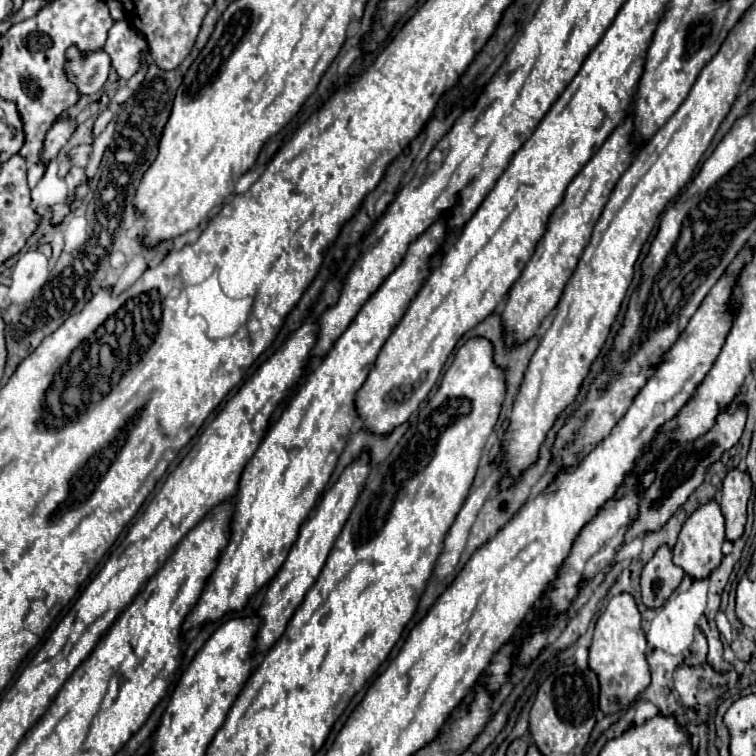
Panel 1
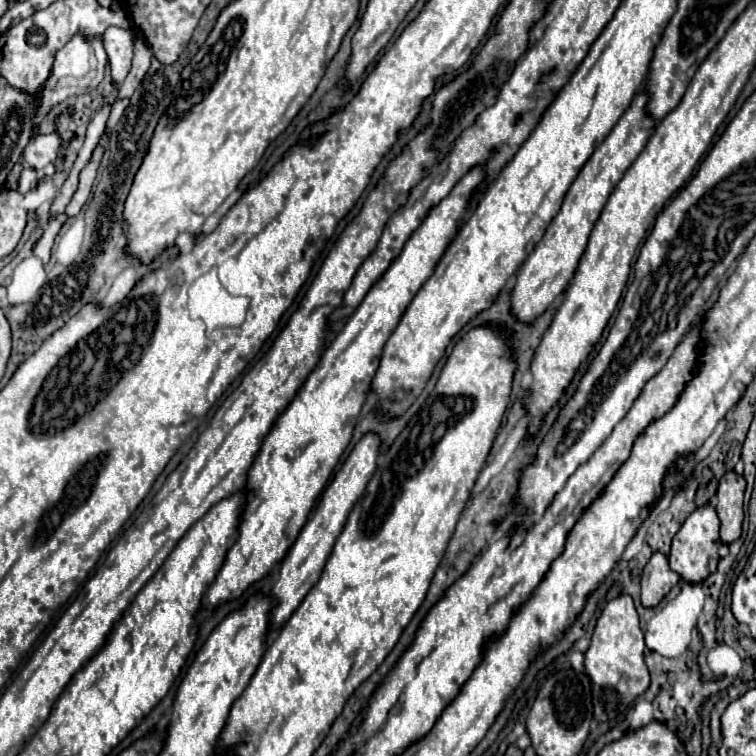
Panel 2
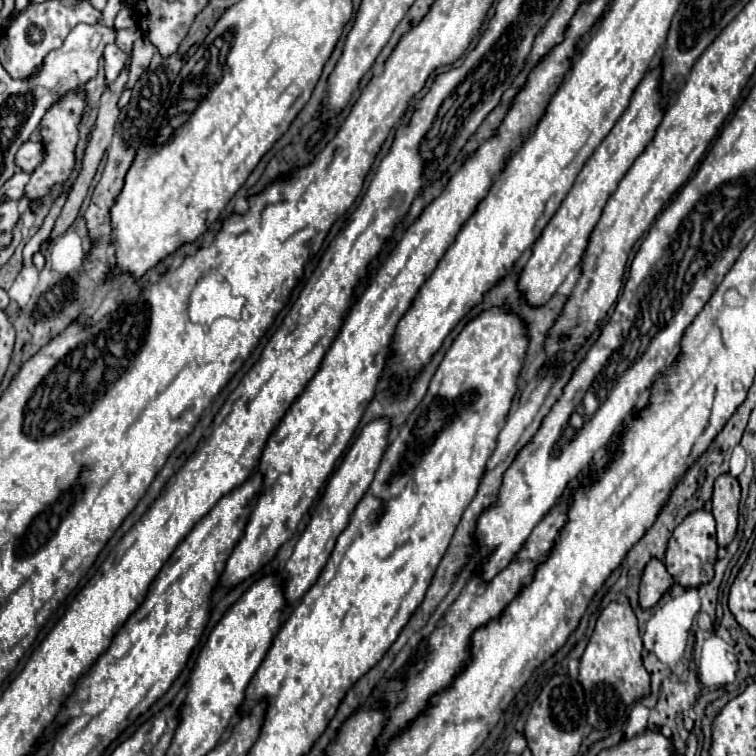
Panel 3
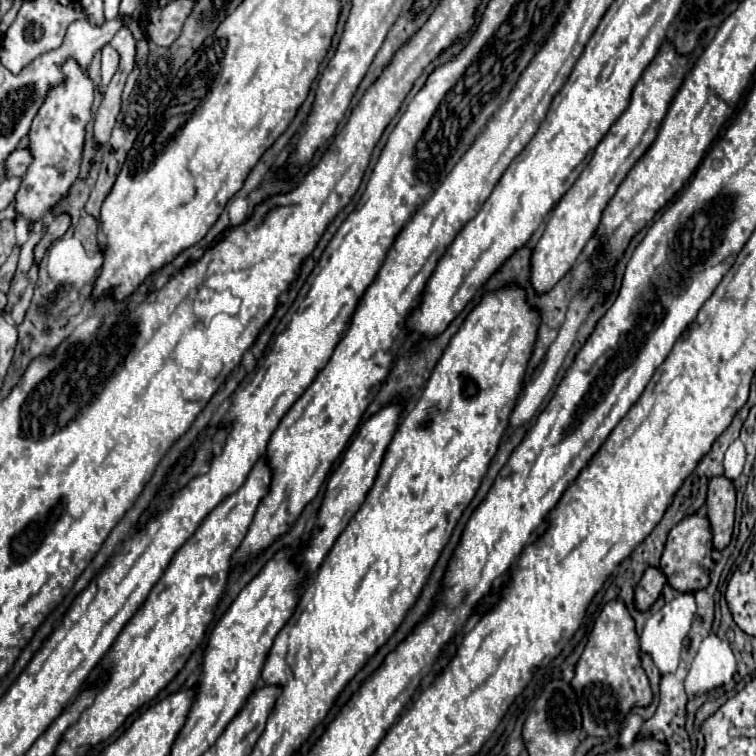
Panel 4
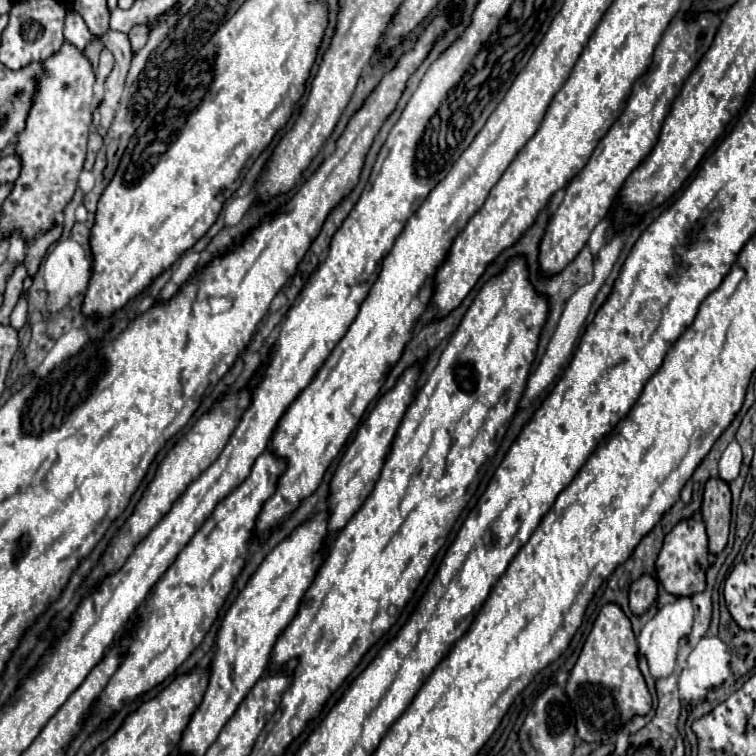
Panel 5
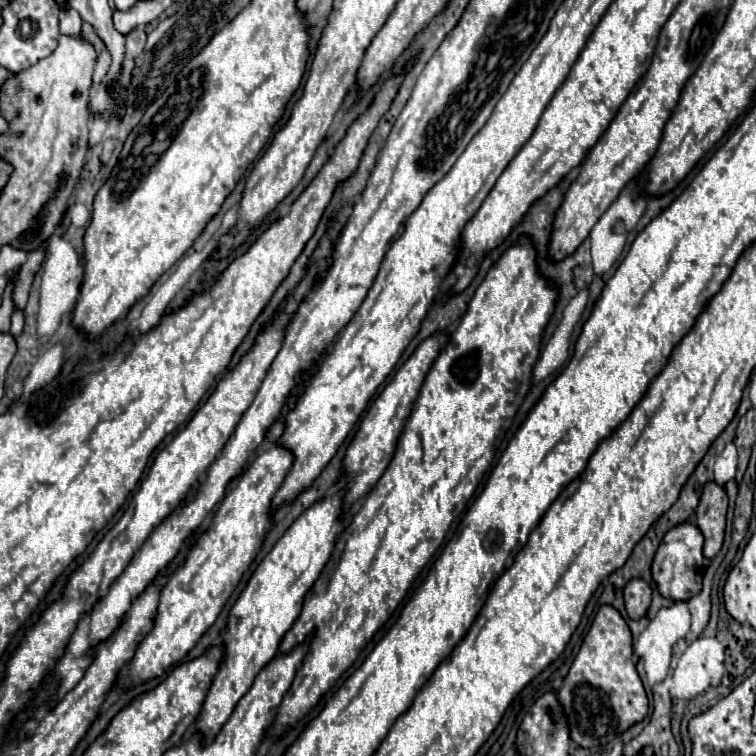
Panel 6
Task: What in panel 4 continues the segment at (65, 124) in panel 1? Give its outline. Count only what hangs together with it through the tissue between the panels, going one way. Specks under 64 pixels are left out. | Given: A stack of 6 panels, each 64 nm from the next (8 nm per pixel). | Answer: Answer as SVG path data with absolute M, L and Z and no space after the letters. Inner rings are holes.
M28 146L14 150L14 154L6 160L8 176L24 176L30 164L32 164L32 152L28 150Z

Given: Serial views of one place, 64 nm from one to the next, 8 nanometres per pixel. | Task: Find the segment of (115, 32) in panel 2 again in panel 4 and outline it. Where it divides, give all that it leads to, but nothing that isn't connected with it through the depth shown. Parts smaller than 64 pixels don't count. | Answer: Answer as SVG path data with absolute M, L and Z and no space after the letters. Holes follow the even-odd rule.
M112 46L102 48L102 88L108 86L112 80L112 74L116 74L116 66L120 64L120 54L112 50Z

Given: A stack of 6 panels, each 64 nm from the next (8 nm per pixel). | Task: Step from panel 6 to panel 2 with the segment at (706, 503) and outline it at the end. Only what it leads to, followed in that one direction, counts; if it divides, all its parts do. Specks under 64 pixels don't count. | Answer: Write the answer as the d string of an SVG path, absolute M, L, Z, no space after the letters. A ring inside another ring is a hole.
M726 472L718 486L718 504L716 512L720 516L720 538L724 544L734 542L742 534L744 522L744 490L746 482L742 474Z

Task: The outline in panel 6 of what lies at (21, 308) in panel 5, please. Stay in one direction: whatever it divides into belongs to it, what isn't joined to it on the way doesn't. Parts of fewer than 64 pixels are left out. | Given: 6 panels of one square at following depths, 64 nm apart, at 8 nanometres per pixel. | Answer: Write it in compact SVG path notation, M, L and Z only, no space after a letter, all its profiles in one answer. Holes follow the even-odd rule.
M14 310L11 316L10 333L17 338L22 334L25 324L25 318L22 310Z

